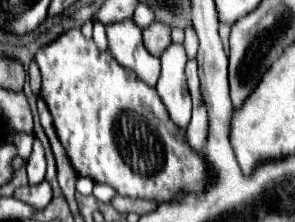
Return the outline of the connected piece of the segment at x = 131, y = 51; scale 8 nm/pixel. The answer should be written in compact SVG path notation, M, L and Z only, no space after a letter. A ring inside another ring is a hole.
M132 18L106 24L108 50L110 54L128 70L136 72L140 80L150 86L156 86L160 76L160 60L152 56L142 44L142 28L136 26Z

